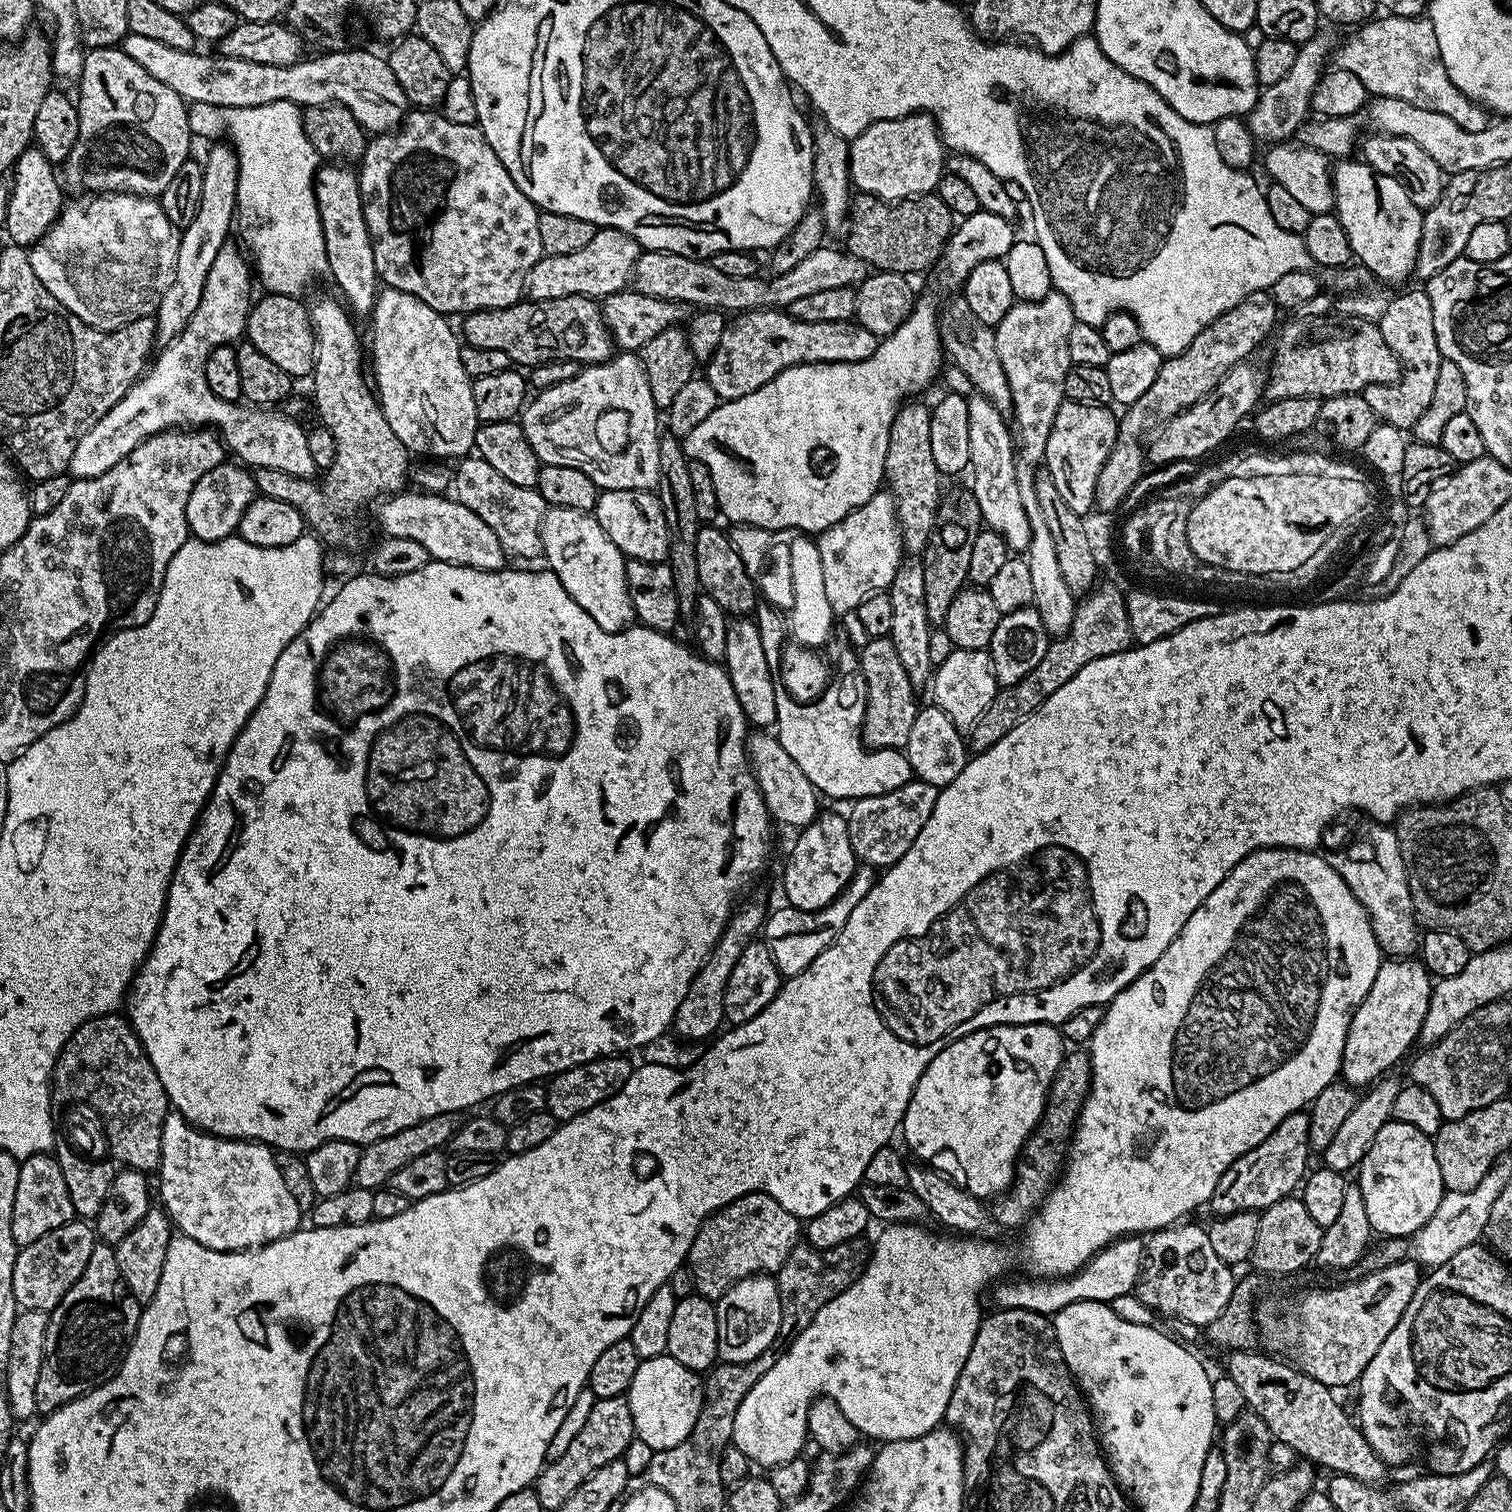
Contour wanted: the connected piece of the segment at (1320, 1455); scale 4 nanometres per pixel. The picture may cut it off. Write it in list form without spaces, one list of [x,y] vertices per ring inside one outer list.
[[[1252,1348],[1231,1351],[1227,1355],[1229,1358],[1226,1375],[1233,1378],[1234,1382],[1241,1387],[1242,1394],[1245,1395],[1248,1404],[1247,1409],[1262,1418],[1273,1439],[1293,1447],[1301,1459],[1315,1464],[1317,1467],[1320,1465],[1330,1470],[1331,1473],[1358,1478],[1363,1484],[1383,1485],[1382,1482],[1386,1476],[1386,1471],[1388,1471],[1387,1464],[1370,1446],[1370,1442],[1367,1442],[1365,1436],[1360,1433],[1357,1423],[1353,1417],[1351,1420],[1343,1406],[1338,1402],[1333,1389],[1318,1382],[1317,1379],[1310,1378],[1309,1375],[1287,1361],[1281,1360],[1282,1362],[1280,1362],[1256,1351]]]

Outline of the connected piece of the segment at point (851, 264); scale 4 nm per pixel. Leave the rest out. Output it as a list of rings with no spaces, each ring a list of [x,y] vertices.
[[[831,246],[814,250],[814,254],[802,258],[802,262],[798,262],[798,266],[791,268],[787,274],[772,274],[769,275],[769,280],[763,280],[763,275],[760,274],[738,278],[722,274],[722,270],[717,270],[708,260],[644,250],[636,263],[634,288],[635,291],[650,294],[654,298],[683,300],[696,310],[714,308],[725,314],[739,314],[761,310],[788,310],[797,298],[803,298],[806,294],[831,290],[837,286],[856,288],[863,284],[868,275],[869,266],[862,262],[862,258],[854,258],[847,250],[840,249],[839,252]]]

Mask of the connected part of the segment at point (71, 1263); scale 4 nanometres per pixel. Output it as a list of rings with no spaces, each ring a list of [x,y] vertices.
[[[71,1220],[43,1235],[38,1242],[23,1245],[16,1254],[13,1275],[14,1298],[22,1310],[36,1309],[50,1312],[65,1296],[66,1291],[81,1277],[94,1246],[98,1242],[95,1229],[86,1220]]]

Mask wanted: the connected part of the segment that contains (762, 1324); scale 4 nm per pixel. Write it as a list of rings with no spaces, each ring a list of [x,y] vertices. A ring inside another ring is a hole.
[[[771,1275],[742,1278],[737,1284],[732,1284],[730,1290],[726,1290],[722,1299],[715,1301],[715,1306],[718,1318],[716,1355],[723,1363],[750,1362],[750,1358],[758,1358],[758,1354],[762,1354],[762,1350],[774,1342],[782,1322],[782,1302]]]

